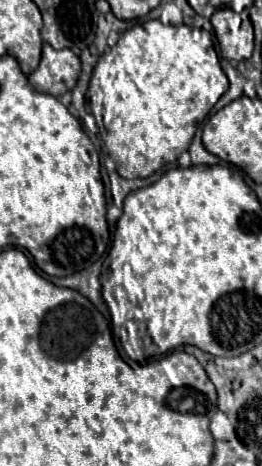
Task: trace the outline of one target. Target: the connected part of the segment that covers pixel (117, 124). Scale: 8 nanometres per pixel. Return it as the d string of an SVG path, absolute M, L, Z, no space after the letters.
M157 19L125 31L117 45L107 49L93 71L86 97L99 127L103 152L117 165L125 179L149 177L167 163L175 163L179 153L187 151L197 131L197 123L207 117L211 107L227 91L229 81L221 73L219 57L205 29L187 25L164 25Z

